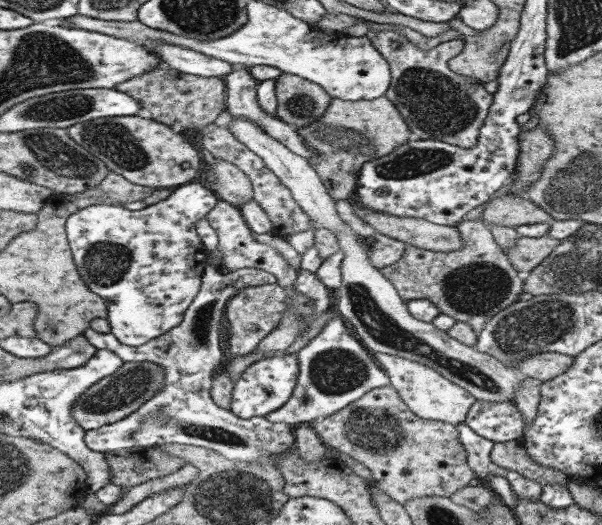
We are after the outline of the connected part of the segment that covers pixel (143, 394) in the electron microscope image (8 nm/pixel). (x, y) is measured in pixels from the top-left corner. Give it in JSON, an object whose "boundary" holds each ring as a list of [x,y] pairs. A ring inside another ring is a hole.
{"boundary":[[[148,360],[124,362],[113,374],[90,386],[72,406],[74,419],[85,431],[123,420],[147,402],[164,384],[164,370]]]}

